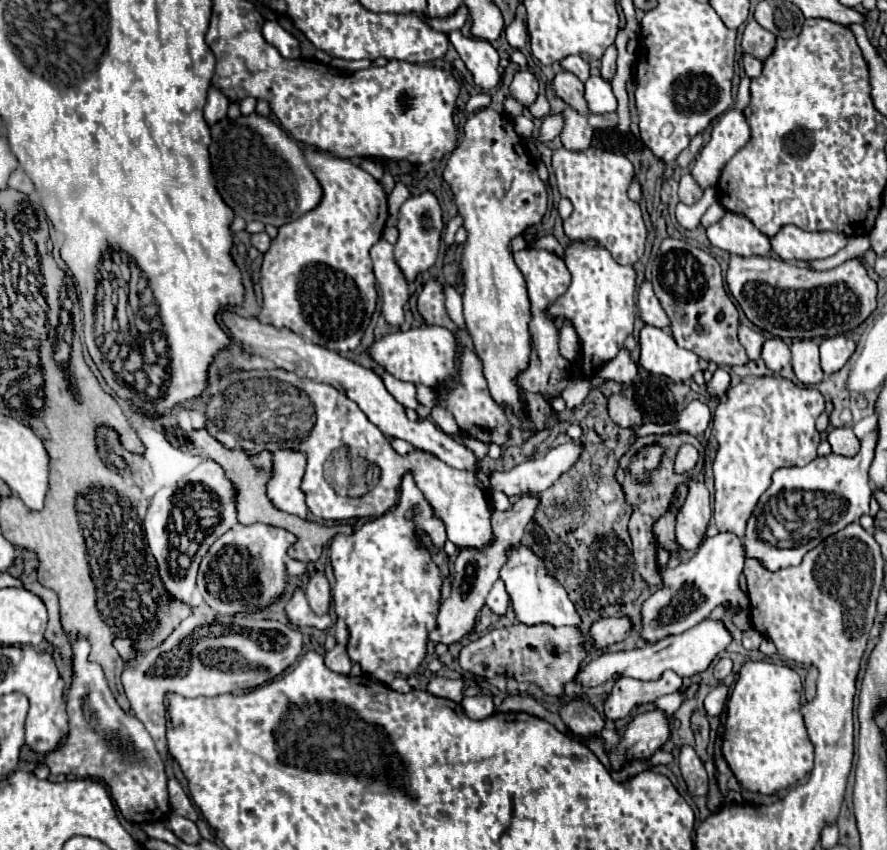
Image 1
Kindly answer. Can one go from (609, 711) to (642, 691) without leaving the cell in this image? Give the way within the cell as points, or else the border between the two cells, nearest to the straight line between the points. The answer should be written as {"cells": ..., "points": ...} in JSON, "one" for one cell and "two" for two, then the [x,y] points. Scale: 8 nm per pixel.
{"cells":"one","points":[[622,701]]}

